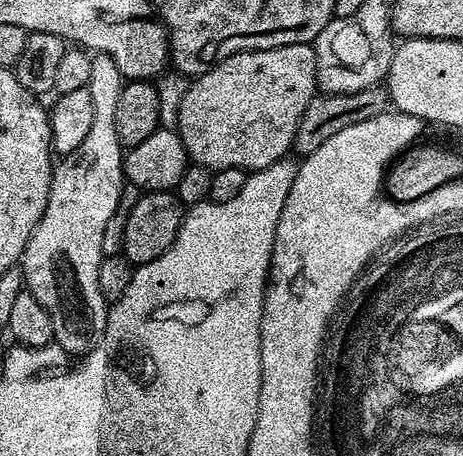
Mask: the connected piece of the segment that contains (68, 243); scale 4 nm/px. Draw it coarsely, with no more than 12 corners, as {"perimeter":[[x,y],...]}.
{"perimeter":[[102,52],[95,118],[56,161],[47,210],[19,261],[70,357],[107,326],[103,230],[126,184]]}

